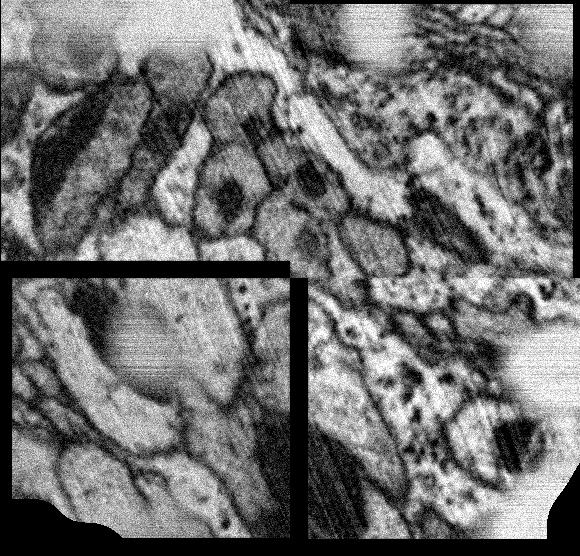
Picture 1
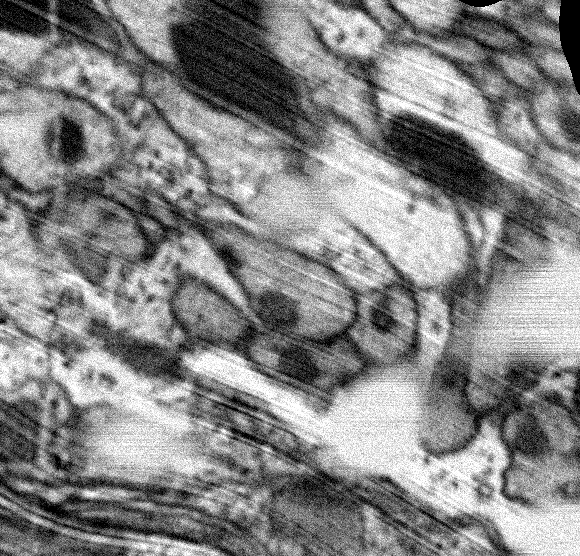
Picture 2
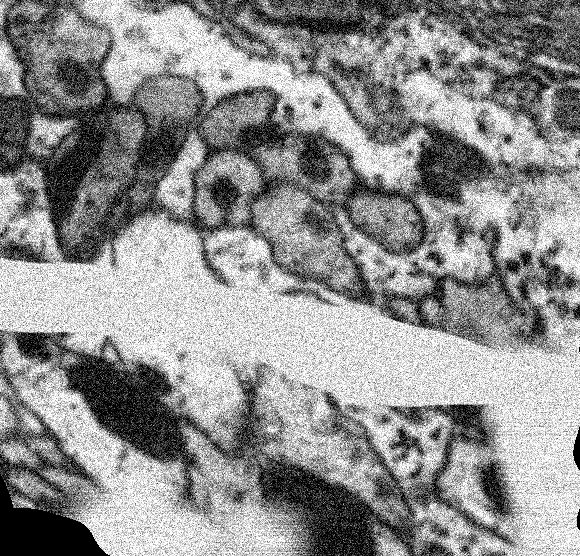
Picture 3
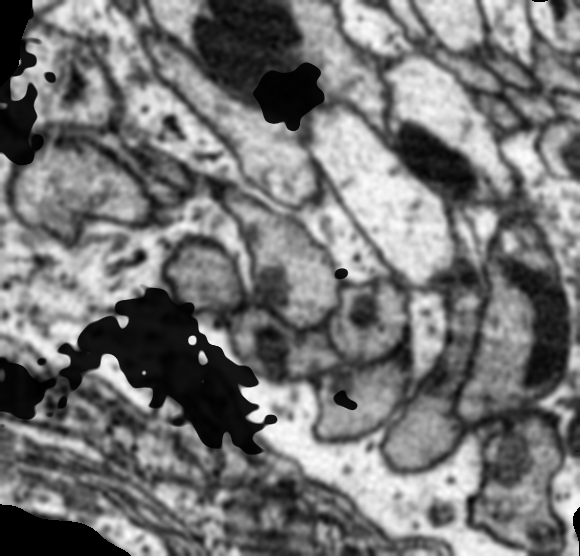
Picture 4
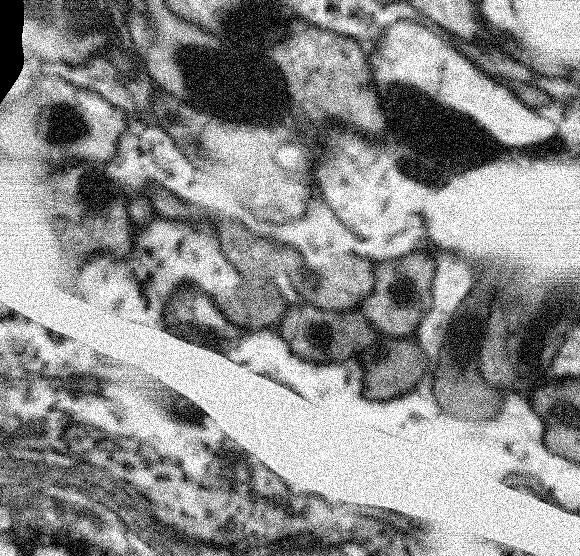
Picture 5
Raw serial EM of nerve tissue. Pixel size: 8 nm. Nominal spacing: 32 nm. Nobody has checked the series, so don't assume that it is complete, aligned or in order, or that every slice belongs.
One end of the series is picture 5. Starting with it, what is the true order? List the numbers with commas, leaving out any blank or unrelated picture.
5, 3, 1, 2, 4

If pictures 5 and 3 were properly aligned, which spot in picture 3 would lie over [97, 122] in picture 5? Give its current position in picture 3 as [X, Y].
[466, 483]

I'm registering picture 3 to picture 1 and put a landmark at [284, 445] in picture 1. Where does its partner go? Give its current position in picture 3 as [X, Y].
[296, 497]

